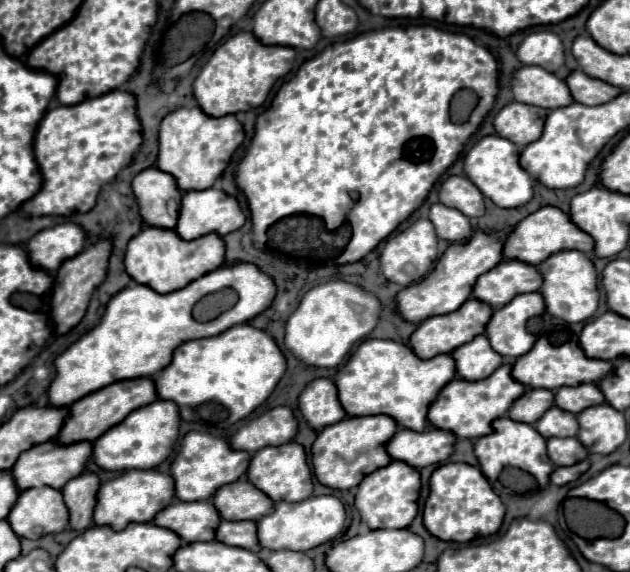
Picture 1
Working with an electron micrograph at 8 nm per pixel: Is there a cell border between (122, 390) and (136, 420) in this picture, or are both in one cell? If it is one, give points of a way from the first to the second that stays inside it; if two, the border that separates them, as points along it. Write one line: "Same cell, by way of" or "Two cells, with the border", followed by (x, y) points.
Two cells, with the border (93, 442), (111, 427), (121, 423), (131, 411), (136, 411), (139, 407), (149, 405), (149, 403), (153, 403), (158, 398)

